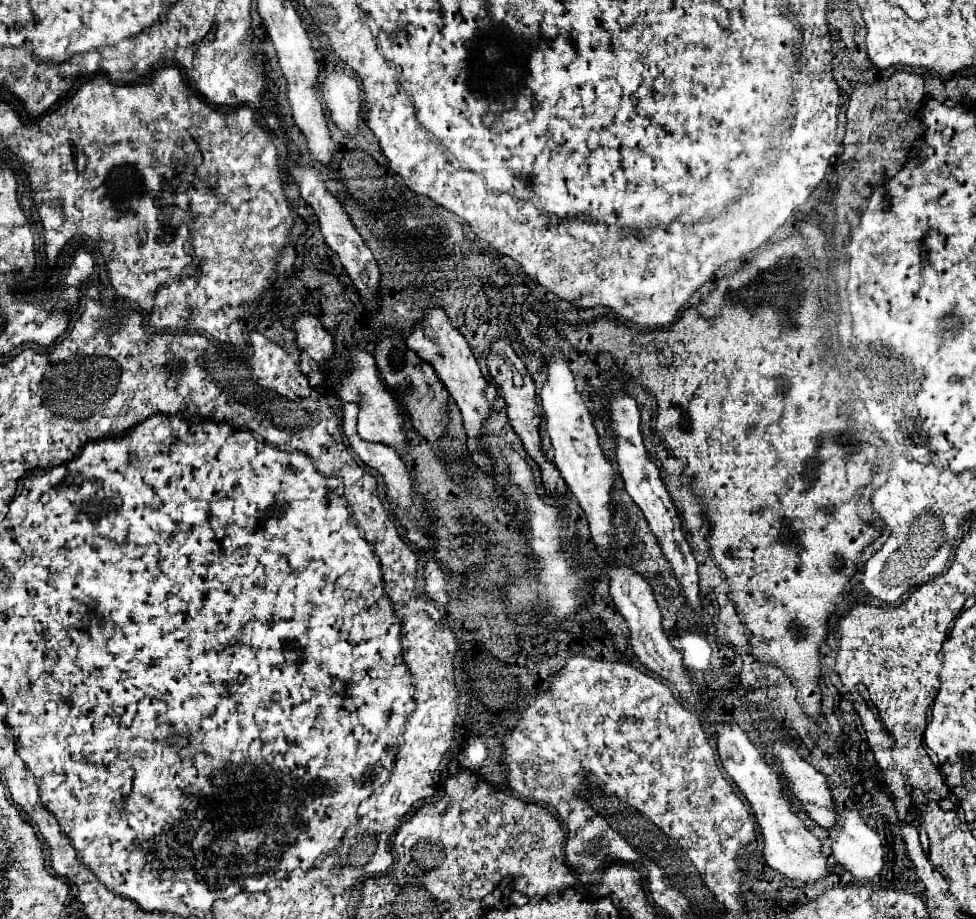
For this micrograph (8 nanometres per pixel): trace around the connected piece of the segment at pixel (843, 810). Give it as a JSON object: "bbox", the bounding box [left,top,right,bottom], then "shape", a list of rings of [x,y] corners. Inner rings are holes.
{"bbox":[832,805,884,881],"shape":[[[838,805],[838,825],[832,831],[834,831],[832,851],[834,851],[836,861],[854,877],[864,879],[864,881],[876,881],[884,867],[884,849],[878,835],[868,825],[864,825],[864,819],[856,817],[856,811],[852,807]],[[856,857],[858,857],[858,867],[856,867]]]}

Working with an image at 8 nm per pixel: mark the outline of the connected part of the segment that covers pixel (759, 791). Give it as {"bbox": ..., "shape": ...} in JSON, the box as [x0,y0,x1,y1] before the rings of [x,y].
{"bbox":[714,723,828,885],"shape":[[[718,723],[714,733],[718,755],[728,777],[738,785],[738,789],[752,805],[764,839],[764,861],[768,863],[768,867],[782,873],[786,879],[800,881],[806,885],[822,881],[828,875],[828,863],[826,857],[822,857],[822,845],[818,837],[810,833],[798,813],[792,811],[792,801],[784,795],[786,785],[782,785],[780,775],[766,763],[760,749],[748,739],[746,731],[738,725]]]}

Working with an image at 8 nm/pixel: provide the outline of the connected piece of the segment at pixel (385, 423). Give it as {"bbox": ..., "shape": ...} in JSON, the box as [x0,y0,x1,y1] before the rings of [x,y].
{"bbox":[338,347,408,451],"shape":[[[360,347],[352,349],[352,357],[354,357],[354,369],[342,379],[342,385],[338,389],[338,397],[342,401],[348,403],[356,403],[360,407],[358,413],[358,435],[364,441],[370,443],[382,443],[388,445],[396,451],[406,449],[408,447],[408,439],[404,435],[404,413],[398,405],[398,399],[380,383],[378,379],[378,369],[376,369],[376,361]]]}

